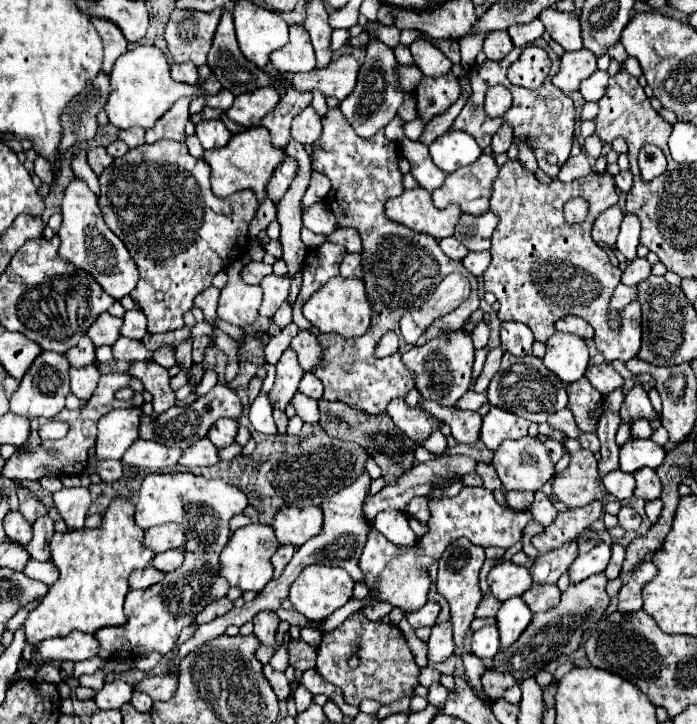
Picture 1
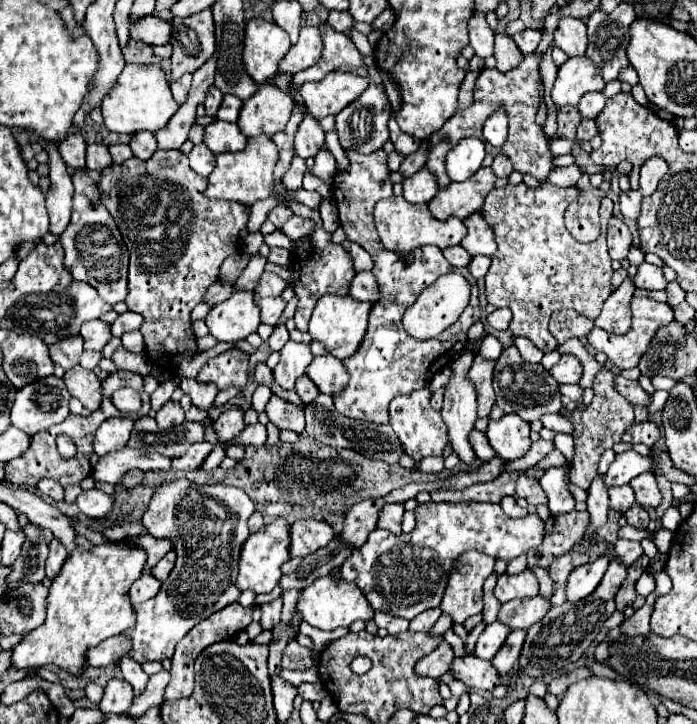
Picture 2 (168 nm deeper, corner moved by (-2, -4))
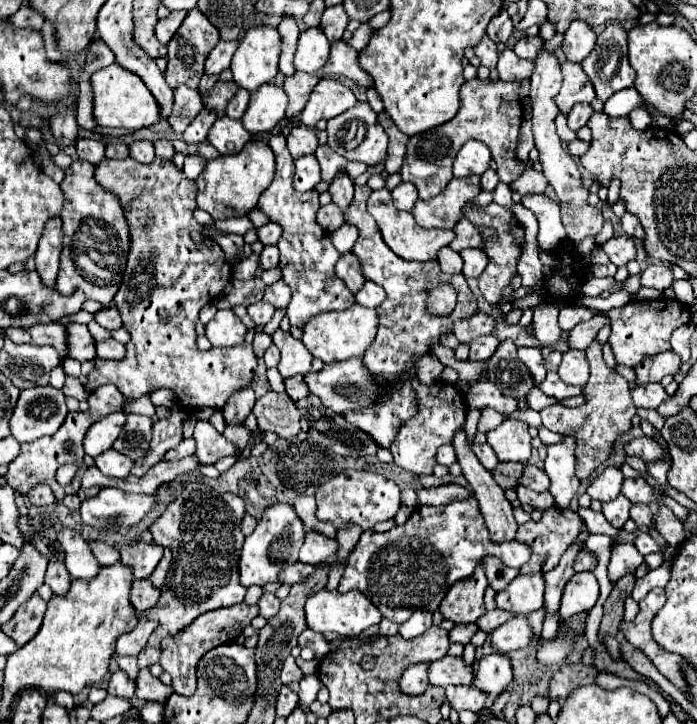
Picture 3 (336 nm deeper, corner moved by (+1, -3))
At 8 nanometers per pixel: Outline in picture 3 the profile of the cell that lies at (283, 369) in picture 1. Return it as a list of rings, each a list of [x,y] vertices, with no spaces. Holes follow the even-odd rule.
[[[277,329],[273,333],[273,343],[279,347],[281,351],[281,359],[279,359],[279,373],[283,379],[293,377],[293,375],[305,375],[307,371],[311,371],[311,359],[313,355],[309,353],[309,349],[291,337],[291,333],[283,333],[281,329]]]

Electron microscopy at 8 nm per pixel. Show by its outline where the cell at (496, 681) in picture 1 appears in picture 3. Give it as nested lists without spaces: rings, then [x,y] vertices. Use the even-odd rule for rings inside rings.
[[[445,655],[445,659],[433,661],[429,669],[429,683],[447,687],[447,685],[471,685],[473,665],[465,663],[463,657]]]

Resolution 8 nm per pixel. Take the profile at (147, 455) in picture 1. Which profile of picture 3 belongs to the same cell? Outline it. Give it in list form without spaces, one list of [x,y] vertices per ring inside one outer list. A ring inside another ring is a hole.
[[[109,449],[105,453],[101,453],[99,457],[95,457],[95,467],[107,475],[107,477],[117,477],[117,479],[125,479],[133,467],[133,461],[127,455],[121,455],[115,449]]]

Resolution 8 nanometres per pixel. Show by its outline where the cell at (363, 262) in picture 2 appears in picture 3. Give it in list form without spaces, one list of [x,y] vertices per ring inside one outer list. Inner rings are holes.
[[[353,251],[341,255],[335,271],[353,293],[357,293],[365,283],[365,275],[361,275],[361,263],[357,263],[357,257],[353,255]]]

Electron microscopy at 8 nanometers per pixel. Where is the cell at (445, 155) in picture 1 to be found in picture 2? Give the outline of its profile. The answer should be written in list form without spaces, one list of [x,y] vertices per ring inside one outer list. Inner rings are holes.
[[[464,138],[452,152],[446,156],[446,170],[452,182],[464,182],[468,180],[478,168],[482,166],[482,160],[486,156],[484,142],[478,138]]]

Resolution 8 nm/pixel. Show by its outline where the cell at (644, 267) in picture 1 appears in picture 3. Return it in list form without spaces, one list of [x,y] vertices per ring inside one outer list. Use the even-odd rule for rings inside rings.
[[[659,263],[659,265],[649,265],[643,273],[641,273],[641,285],[643,287],[653,287],[653,289],[667,289],[673,283],[673,273],[667,265]]]

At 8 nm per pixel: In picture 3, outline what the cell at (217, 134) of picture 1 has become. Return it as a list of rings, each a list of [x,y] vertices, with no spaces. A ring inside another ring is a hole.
[[[227,115],[217,119],[209,131],[209,143],[221,153],[221,155],[233,155],[243,149],[243,145],[251,139],[251,133],[245,131],[241,121],[229,119]]]

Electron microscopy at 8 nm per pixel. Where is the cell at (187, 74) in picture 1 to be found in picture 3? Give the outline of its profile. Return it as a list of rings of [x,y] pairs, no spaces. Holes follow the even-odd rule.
[[[185,85],[173,89],[173,111],[169,115],[169,123],[177,135],[183,133],[183,129],[195,119],[201,107],[203,107],[201,95],[195,89]]]

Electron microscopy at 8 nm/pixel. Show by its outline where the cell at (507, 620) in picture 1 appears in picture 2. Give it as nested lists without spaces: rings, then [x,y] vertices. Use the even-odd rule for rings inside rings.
[[[512,630],[504,646],[500,648],[500,652],[496,652],[496,656],[492,658],[492,666],[498,670],[500,676],[512,674],[514,666],[518,664],[518,656],[520,656],[524,638],[526,638],[524,630]]]

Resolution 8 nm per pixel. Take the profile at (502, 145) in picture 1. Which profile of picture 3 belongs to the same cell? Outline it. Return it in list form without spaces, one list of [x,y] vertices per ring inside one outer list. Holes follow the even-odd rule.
[[[487,169],[487,171],[481,175],[481,187],[483,187],[483,189],[493,191],[497,183],[499,183],[499,175],[497,175],[495,169]]]

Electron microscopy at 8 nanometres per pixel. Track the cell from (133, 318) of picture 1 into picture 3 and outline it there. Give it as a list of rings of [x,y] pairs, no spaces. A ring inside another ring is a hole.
[[[107,307],[105,311],[95,313],[95,321],[97,321],[101,327],[105,327],[107,331],[113,331],[113,329],[123,327],[123,323],[121,323],[121,315],[119,315],[119,311],[117,311],[115,307]]]

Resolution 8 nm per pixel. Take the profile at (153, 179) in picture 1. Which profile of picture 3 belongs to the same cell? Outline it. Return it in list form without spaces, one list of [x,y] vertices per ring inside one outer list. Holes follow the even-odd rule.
[[[133,157],[113,161],[103,159],[95,169],[97,183],[105,189],[117,195],[119,203],[125,199],[123,211],[129,227],[129,257],[127,257],[127,269],[123,275],[123,283],[115,295],[115,307],[121,313],[123,327],[131,333],[131,341],[125,345],[127,355],[123,361],[103,361],[97,359],[95,369],[89,373],[87,389],[95,391],[97,387],[105,383],[113,383],[119,387],[119,391],[125,397],[141,397],[145,393],[151,393],[155,389],[171,389],[177,393],[179,405],[187,411],[199,409],[199,407],[223,407],[233,395],[233,391],[241,391],[241,387],[249,387],[253,375],[255,375],[255,353],[253,347],[247,343],[233,347],[216,348],[212,347],[207,351],[197,349],[197,335],[195,335],[195,323],[199,321],[199,309],[215,301],[225,285],[231,281],[231,267],[225,261],[225,255],[221,247],[203,233],[203,225],[195,221],[193,211],[195,195],[197,195],[197,183],[193,179],[187,179],[183,169],[179,169],[173,161],[155,157],[153,163],[143,165],[135,161]],[[197,231],[205,235],[203,243],[195,243],[191,239],[191,233]]]

